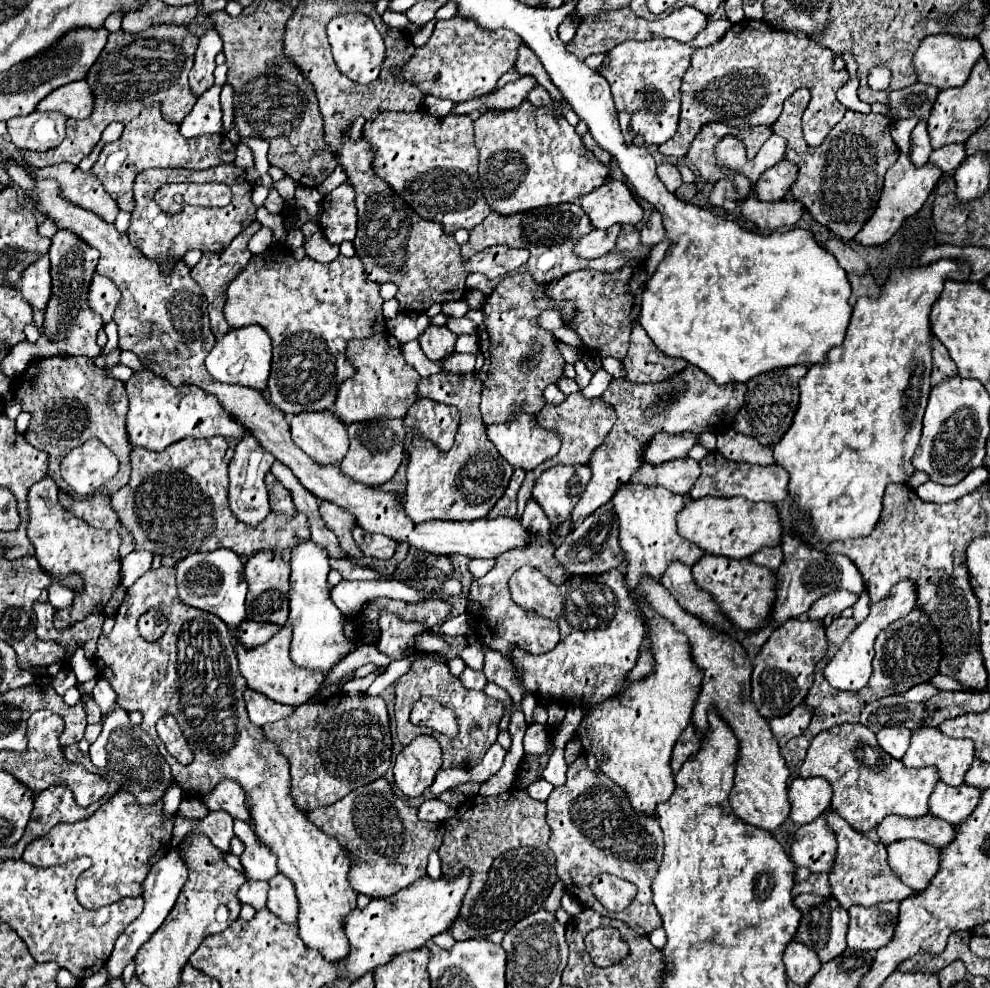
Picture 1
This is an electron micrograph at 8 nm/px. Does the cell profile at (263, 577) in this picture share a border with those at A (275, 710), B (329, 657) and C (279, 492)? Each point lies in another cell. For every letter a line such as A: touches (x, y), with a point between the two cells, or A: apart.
A: apart
B: touches (288, 591)
C: apart

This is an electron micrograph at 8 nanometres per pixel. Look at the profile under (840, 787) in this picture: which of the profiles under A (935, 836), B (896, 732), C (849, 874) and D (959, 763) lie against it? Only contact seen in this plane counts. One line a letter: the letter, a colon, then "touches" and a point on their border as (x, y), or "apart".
A: touches (898, 815)
B: touches (884, 749)
C: touches (848, 822)
D: touches (921, 767)

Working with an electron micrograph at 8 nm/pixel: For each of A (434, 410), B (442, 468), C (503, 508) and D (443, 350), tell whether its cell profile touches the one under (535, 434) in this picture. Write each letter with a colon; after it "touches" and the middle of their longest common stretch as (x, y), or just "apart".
A: apart
B: touches (496, 448)
C: touches (520, 467)
D: apart

